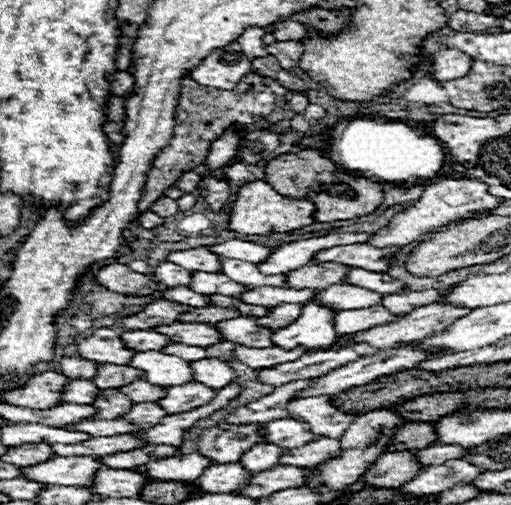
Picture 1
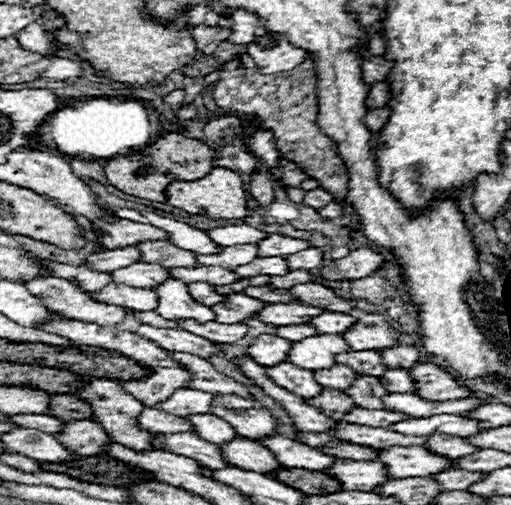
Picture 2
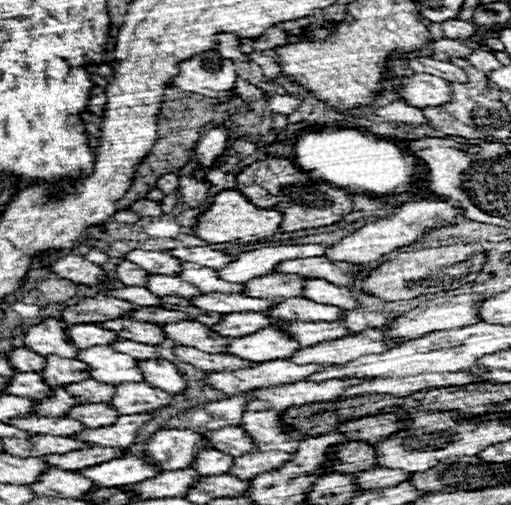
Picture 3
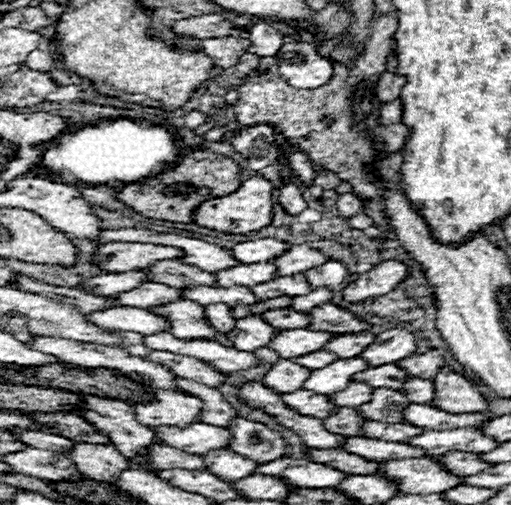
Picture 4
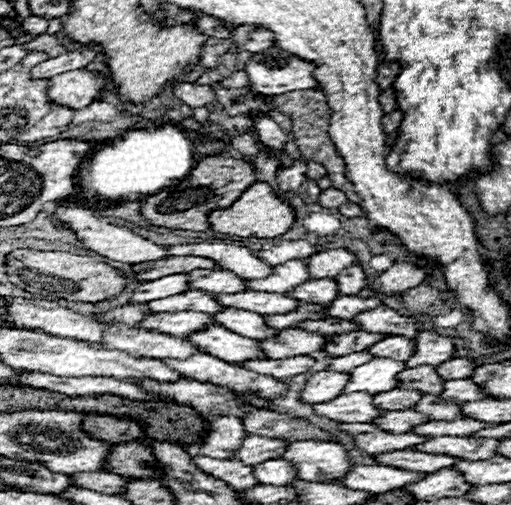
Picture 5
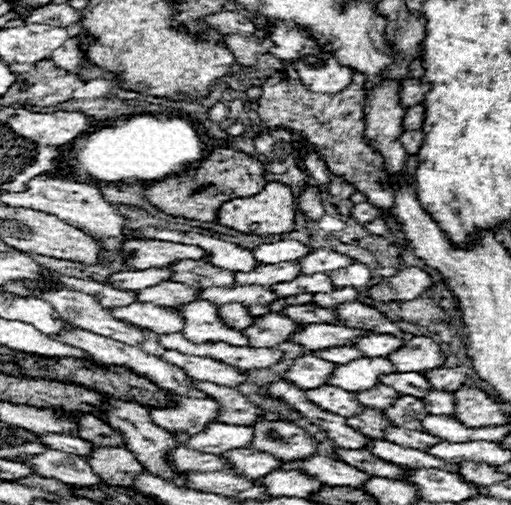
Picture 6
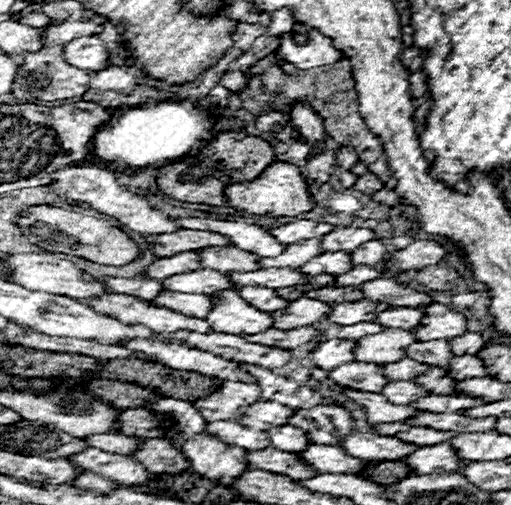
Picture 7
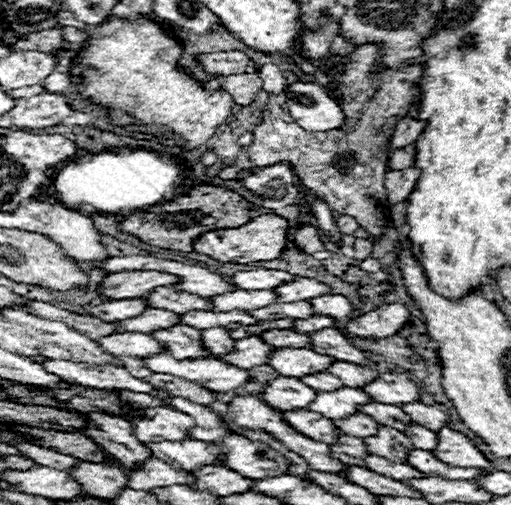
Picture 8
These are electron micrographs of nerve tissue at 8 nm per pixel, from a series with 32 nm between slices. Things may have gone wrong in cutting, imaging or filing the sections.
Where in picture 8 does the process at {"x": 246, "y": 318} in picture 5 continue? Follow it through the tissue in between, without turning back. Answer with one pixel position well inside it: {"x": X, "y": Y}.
{"x": 216, "y": 339}

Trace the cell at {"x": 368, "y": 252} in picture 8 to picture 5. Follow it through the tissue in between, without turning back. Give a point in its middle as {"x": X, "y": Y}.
{"x": 330, "y": 198}

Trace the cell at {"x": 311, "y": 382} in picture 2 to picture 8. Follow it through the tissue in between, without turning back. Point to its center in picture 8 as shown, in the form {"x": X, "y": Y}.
{"x": 312, "y": 424}

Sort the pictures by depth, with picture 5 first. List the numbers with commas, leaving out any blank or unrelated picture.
5, 3, 7, 1, 2, 6, 4, 8

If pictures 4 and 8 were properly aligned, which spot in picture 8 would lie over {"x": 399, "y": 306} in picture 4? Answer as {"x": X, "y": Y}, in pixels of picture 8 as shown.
{"x": 404, "y": 353}

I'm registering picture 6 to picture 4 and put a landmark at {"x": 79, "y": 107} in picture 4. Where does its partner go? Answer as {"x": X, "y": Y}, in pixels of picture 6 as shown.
{"x": 99, "y": 104}

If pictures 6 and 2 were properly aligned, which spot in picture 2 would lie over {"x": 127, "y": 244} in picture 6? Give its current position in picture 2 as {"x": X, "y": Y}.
{"x": 92, "y": 221}

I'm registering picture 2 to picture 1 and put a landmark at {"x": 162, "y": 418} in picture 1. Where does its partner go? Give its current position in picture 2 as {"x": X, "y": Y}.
{"x": 322, "y": 406}

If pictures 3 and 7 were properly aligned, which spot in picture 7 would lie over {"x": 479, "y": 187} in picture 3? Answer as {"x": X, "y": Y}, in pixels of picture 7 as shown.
{"x": 45, "y": 151}

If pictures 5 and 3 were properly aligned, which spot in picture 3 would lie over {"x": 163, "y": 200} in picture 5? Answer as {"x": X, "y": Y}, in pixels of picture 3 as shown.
{"x": 326, "y": 194}

